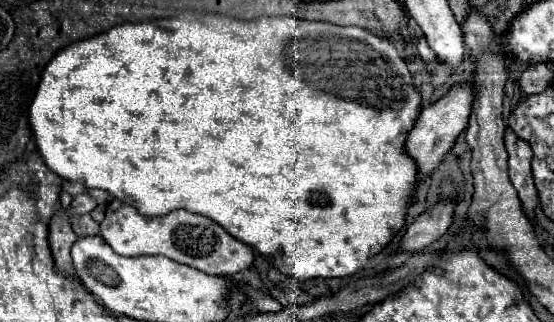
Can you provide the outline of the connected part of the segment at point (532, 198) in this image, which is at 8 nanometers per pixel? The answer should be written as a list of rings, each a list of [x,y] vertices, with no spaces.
[[[511,128],[505,130],[505,148],[509,154],[509,178],[519,192],[519,200],[523,204],[525,214],[531,222],[535,222],[535,206],[537,206],[537,188],[531,172],[531,146],[525,140],[519,140]]]

